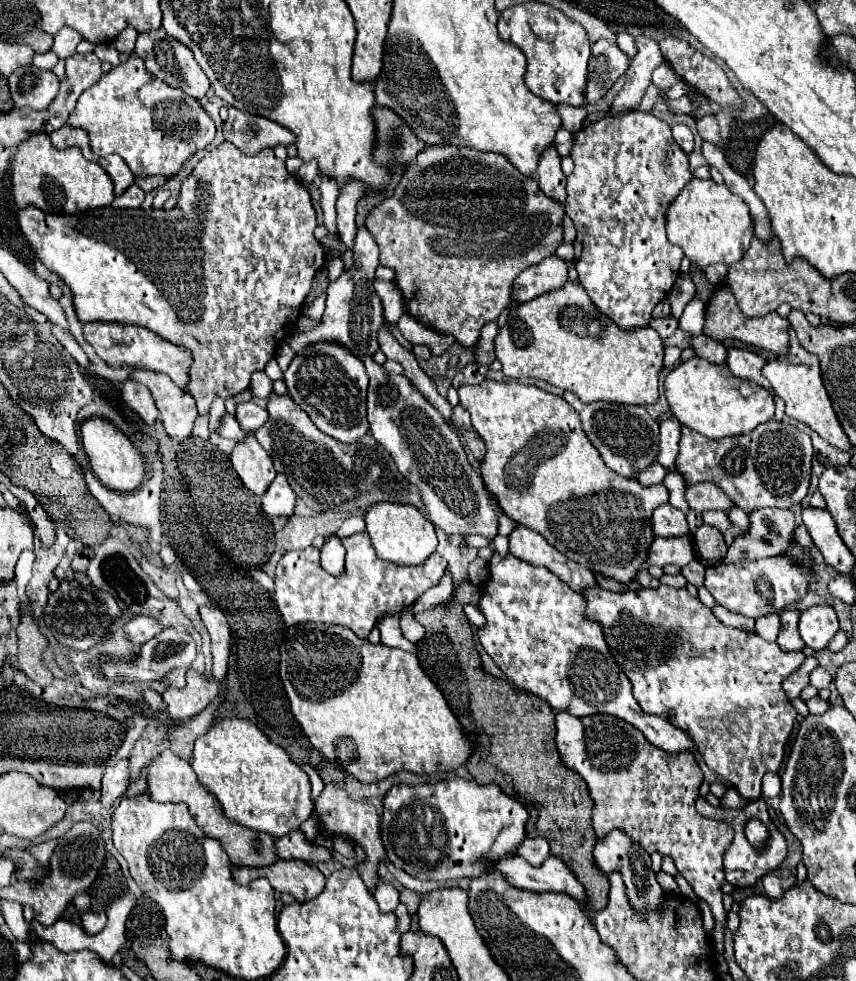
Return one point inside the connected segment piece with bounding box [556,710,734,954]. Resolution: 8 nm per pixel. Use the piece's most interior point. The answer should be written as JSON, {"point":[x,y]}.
{"point":[636,787]}

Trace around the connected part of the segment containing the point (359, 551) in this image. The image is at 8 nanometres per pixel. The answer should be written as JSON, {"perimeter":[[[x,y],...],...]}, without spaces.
{"perimeter":[[[366,532],[344,538],[344,548],[346,568],[342,576],[332,576],[320,566],[320,552],[314,546],[284,554],[274,576],[274,598],[288,626],[298,622],[332,622],[342,624],[360,639],[366,639],[380,616],[398,614],[410,608],[428,588],[442,580],[448,568],[448,562],[440,554],[432,554],[430,560],[420,566],[400,566],[380,560]]]}

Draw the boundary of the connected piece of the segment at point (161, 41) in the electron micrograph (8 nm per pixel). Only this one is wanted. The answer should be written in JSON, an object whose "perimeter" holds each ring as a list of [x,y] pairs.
{"perimeter":[[[162,28],[156,30],[156,32],[140,34],[138,40],[136,40],[134,54],[144,60],[146,70],[148,70],[154,78],[166,82],[168,86],[180,88],[182,92],[186,92],[188,96],[192,96],[192,98],[196,98],[196,100],[202,100],[202,98],[208,94],[208,90],[210,90],[208,78],[206,78],[206,74],[200,70],[200,66],[196,64],[192,52],[190,52],[188,48],[184,48],[178,40],[172,40],[172,36],[168,36]]]}

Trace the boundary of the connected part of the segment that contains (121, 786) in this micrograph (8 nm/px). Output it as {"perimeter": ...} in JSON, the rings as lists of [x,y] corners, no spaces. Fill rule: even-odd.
{"perimeter":[[[120,760],[114,766],[108,766],[102,778],[102,796],[100,802],[104,806],[112,806],[128,788],[130,772],[128,772],[128,760]]]}

